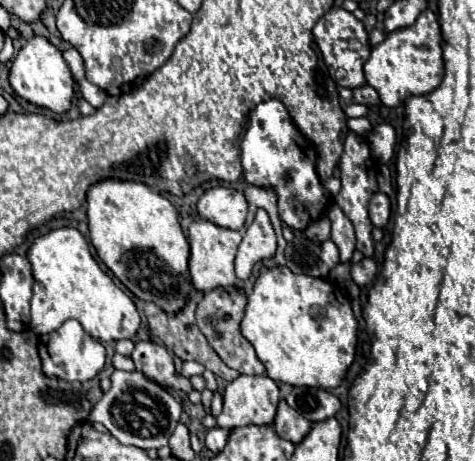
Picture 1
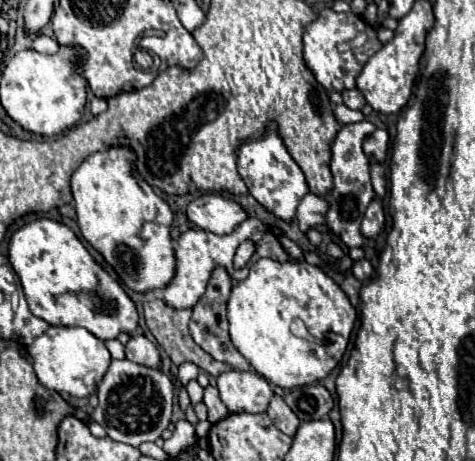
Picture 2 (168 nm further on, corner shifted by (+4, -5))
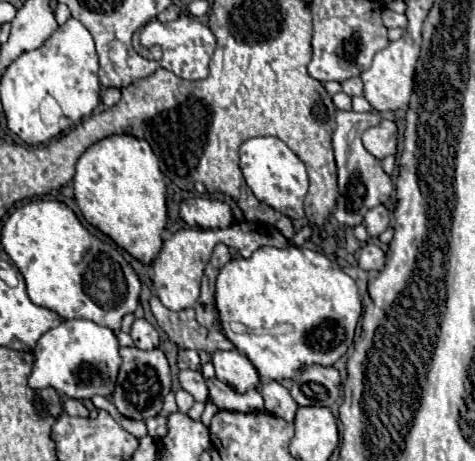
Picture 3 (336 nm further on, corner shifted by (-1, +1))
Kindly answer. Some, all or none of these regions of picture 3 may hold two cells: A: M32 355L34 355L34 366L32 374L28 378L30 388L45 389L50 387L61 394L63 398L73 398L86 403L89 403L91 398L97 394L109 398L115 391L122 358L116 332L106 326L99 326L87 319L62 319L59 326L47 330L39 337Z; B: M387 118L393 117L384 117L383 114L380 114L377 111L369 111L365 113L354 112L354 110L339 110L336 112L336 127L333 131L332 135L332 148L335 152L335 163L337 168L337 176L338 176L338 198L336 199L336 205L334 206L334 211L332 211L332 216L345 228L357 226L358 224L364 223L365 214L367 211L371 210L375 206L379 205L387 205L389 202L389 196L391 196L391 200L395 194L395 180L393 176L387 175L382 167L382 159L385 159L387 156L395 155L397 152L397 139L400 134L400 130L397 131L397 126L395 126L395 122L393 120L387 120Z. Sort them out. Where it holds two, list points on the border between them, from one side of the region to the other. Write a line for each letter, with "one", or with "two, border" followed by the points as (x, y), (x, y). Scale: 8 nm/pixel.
A: one
B: two, border (383, 116), (378, 123), (370, 127), (361, 136), (362, 145), (381, 159)

